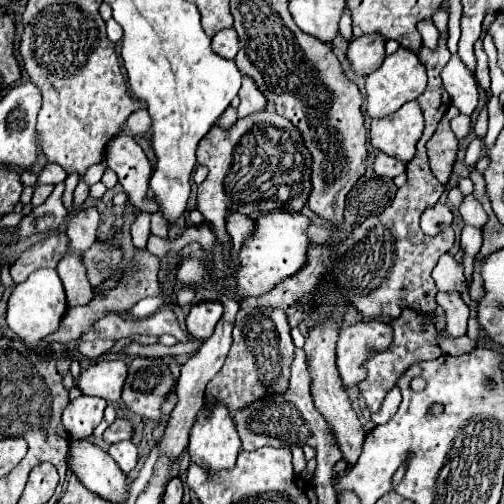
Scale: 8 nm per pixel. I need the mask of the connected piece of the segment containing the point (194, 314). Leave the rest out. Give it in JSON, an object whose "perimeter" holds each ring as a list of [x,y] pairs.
{"perimeter":[[[206,300],[200,304],[194,304],[190,314],[186,316],[186,328],[190,332],[190,336],[200,338],[200,340],[208,340],[214,332],[216,322],[222,316],[222,304],[218,300]]]}

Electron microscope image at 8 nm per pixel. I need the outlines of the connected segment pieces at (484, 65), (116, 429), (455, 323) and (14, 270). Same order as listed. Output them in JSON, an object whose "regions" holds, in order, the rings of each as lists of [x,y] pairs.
{"regions":[[[[480,40],[480,49],[474,49],[476,56],[476,72],[475,78],[477,79],[478,85],[484,90],[490,88],[491,79],[489,75],[488,58],[483,49],[483,42]]],[[[116,418],[108,430],[104,432],[104,440],[108,444],[112,442],[120,442],[120,440],[132,440],[132,434],[134,434],[134,424],[128,420],[128,418]]],[[[438,294],[436,302],[446,312],[446,338],[458,338],[466,334],[466,322],[468,322],[468,306],[462,302],[462,298],[454,294]]],[[[52,234],[48,240],[34,244],[26,250],[20,260],[10,268],[14,282],[24,282],[28,274],[40,268],[56,268],[56,264],[68,252],[68,236],[66,234]]]]}

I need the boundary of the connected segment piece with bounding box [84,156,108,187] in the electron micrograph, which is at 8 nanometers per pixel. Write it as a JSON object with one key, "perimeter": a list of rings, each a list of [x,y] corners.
{"perimeter":[[[104,156],[104,160],[100,164],[96,164],[88,168],[85,176],[84,181],[88,184],[88,186],[92,186],[99,181],[101,181],[101,178],[104,174],[104,171],[107,169],[108,165],[106,162],[106,157]]]}

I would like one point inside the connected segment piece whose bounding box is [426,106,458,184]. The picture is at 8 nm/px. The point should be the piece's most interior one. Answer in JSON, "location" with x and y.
{"location":[442,147]}

